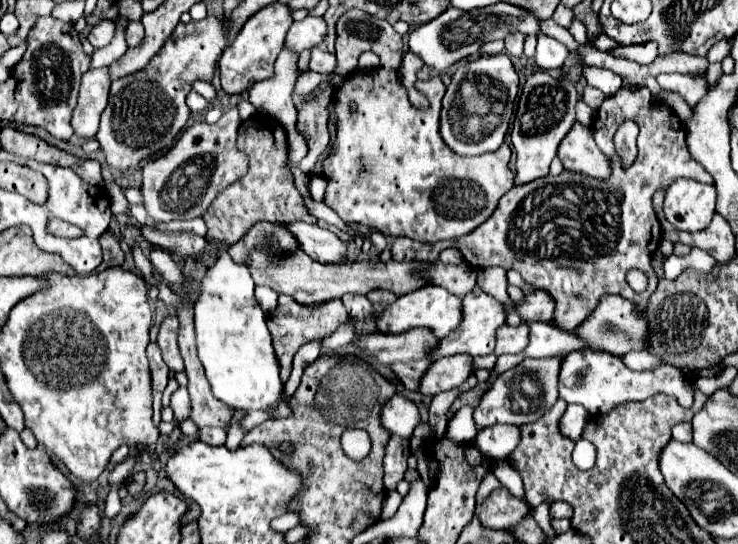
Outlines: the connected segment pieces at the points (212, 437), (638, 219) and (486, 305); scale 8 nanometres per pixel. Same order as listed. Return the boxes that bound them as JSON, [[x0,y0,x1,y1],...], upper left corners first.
[[200,428,226,446],[392,88,714,332],[428,286,506,360]]

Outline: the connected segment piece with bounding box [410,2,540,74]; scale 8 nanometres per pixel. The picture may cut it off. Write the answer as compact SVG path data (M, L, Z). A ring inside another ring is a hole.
M496 2L488 8L476 8L472 12L460 12L458 8L450 6L438 18L426 22L424 26L416 28L410 34L410 52L420 54L424 64L430 66L434 70L434 74L440 74L442 70L446 70L454 62L468 58L470 54L478 54L482 44L492 42L492 40L500 40L508 32L536 34L540 30L538 24L540 24L540 20L536 16L532 16L530 12L526 12L518 6L512 6L512 4L504 4L504 2Z

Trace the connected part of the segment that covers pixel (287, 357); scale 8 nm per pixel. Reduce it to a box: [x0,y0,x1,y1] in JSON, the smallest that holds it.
[266,296,350,382]

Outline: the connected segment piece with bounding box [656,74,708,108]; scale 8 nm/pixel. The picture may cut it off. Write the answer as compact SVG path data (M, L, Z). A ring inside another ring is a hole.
M660 74L656 80L658 80L660 88L678 92L690 104L690 108L694 108L694 104L698 104L702 100L702 96L706 94L706 88L708 88L708 84L704 80L694 80L692 76L684 76L684 74Z

